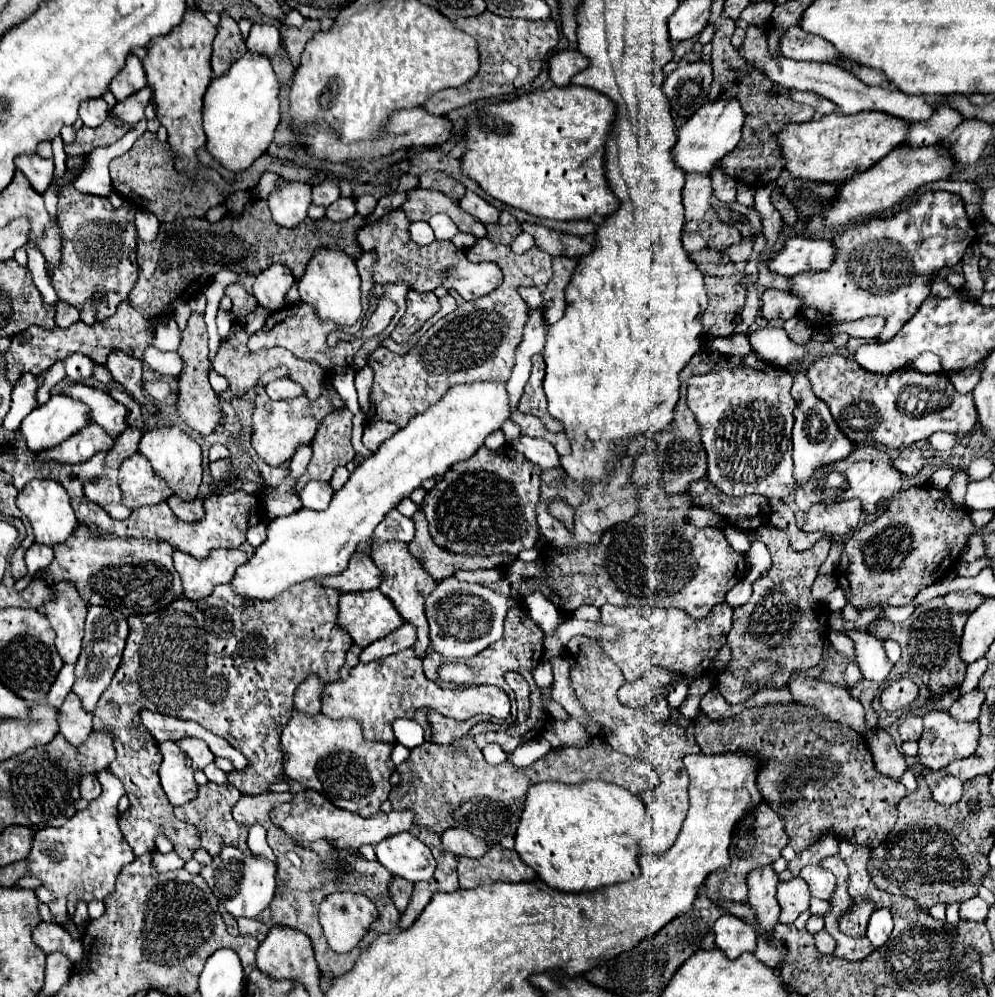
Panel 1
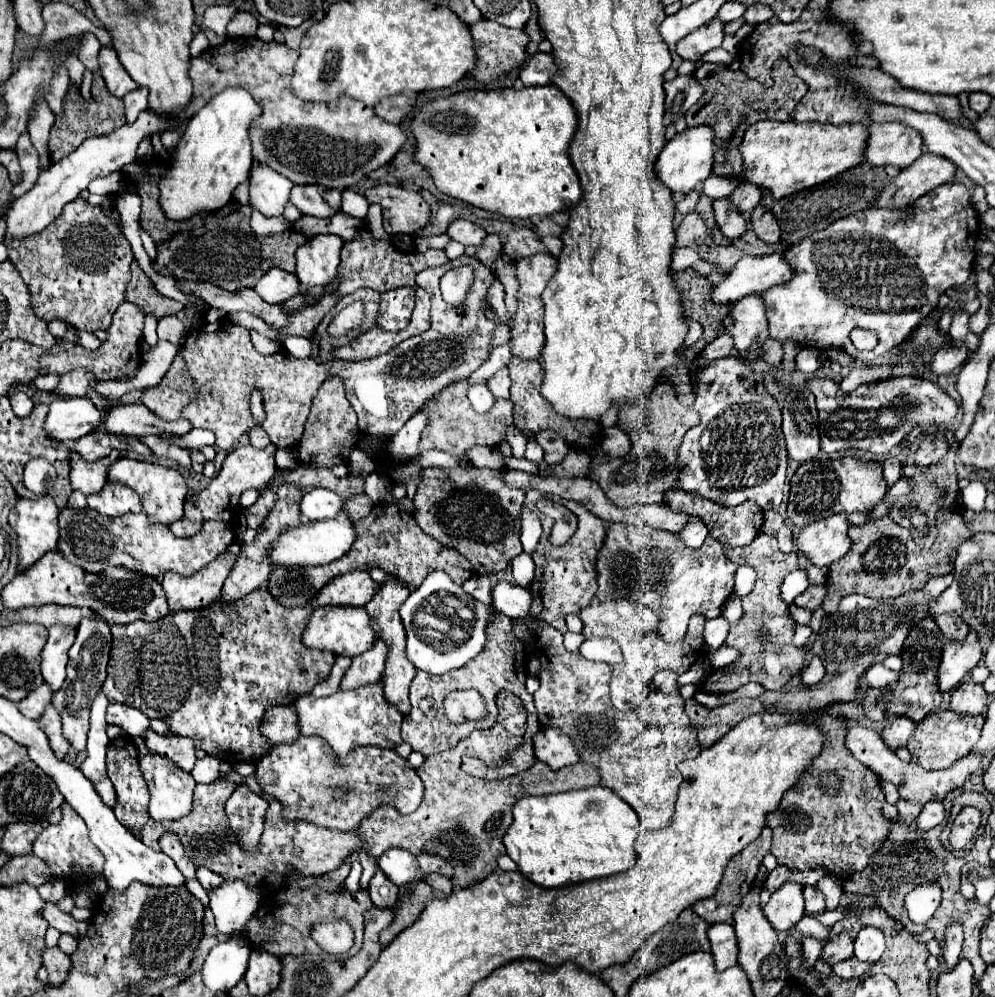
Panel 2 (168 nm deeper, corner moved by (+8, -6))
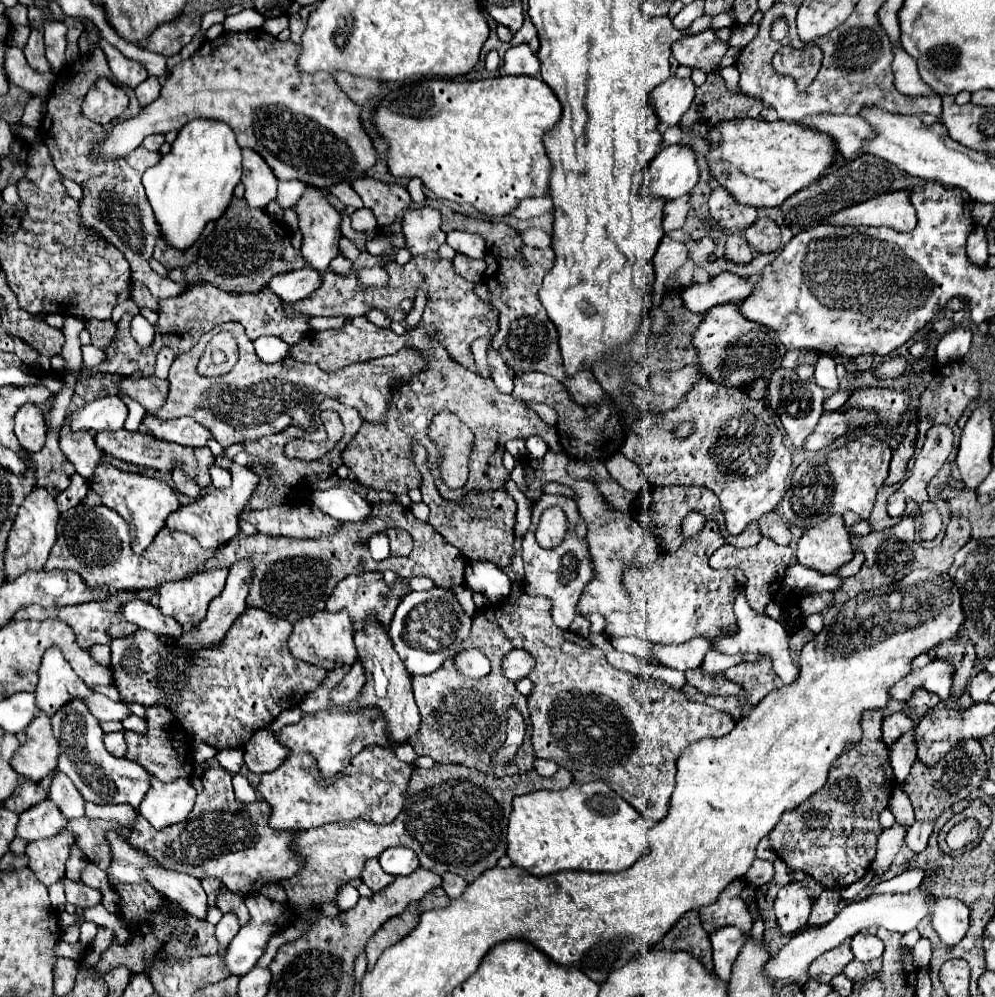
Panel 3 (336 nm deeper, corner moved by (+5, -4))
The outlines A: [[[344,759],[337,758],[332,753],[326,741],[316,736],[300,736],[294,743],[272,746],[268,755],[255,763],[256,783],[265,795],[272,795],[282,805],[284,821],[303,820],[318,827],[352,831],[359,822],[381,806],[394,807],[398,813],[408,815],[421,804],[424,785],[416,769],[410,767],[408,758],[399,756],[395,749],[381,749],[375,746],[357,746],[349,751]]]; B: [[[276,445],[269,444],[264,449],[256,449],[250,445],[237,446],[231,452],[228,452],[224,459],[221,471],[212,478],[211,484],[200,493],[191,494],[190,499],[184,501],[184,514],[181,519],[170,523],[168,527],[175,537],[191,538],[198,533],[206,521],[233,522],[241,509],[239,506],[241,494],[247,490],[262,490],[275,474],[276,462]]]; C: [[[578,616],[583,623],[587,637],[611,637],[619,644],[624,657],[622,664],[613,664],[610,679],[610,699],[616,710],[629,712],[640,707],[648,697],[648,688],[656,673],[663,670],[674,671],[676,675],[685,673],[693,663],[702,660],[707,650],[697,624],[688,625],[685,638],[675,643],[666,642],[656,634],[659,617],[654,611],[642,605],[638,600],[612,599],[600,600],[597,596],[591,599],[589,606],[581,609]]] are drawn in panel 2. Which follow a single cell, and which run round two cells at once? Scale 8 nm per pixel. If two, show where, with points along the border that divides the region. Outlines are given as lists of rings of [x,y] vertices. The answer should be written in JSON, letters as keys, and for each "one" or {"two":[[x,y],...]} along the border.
{"A":"one","B":"one","C":"one"}

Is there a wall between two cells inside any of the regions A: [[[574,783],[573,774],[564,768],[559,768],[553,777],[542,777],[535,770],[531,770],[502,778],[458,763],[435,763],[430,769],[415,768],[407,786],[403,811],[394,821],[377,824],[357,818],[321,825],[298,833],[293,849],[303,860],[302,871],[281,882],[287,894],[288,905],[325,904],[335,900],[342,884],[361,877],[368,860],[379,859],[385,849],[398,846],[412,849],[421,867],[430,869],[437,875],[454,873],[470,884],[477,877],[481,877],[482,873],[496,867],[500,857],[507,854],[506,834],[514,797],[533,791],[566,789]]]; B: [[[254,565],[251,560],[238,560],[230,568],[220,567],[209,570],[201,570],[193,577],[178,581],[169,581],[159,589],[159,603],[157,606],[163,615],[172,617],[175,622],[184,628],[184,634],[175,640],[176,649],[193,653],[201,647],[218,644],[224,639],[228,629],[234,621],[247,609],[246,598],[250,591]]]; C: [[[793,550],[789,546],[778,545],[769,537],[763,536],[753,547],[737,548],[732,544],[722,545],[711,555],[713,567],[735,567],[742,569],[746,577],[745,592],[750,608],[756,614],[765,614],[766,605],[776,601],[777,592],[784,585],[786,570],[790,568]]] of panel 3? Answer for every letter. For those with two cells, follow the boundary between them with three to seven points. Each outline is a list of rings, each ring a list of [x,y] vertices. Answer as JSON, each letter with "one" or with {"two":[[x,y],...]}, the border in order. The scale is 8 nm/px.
{"A":"one","B":{"two":[[229,568],[223,589],[208,604],[203,619],[196,625],[185,629]]},"C":"one"}

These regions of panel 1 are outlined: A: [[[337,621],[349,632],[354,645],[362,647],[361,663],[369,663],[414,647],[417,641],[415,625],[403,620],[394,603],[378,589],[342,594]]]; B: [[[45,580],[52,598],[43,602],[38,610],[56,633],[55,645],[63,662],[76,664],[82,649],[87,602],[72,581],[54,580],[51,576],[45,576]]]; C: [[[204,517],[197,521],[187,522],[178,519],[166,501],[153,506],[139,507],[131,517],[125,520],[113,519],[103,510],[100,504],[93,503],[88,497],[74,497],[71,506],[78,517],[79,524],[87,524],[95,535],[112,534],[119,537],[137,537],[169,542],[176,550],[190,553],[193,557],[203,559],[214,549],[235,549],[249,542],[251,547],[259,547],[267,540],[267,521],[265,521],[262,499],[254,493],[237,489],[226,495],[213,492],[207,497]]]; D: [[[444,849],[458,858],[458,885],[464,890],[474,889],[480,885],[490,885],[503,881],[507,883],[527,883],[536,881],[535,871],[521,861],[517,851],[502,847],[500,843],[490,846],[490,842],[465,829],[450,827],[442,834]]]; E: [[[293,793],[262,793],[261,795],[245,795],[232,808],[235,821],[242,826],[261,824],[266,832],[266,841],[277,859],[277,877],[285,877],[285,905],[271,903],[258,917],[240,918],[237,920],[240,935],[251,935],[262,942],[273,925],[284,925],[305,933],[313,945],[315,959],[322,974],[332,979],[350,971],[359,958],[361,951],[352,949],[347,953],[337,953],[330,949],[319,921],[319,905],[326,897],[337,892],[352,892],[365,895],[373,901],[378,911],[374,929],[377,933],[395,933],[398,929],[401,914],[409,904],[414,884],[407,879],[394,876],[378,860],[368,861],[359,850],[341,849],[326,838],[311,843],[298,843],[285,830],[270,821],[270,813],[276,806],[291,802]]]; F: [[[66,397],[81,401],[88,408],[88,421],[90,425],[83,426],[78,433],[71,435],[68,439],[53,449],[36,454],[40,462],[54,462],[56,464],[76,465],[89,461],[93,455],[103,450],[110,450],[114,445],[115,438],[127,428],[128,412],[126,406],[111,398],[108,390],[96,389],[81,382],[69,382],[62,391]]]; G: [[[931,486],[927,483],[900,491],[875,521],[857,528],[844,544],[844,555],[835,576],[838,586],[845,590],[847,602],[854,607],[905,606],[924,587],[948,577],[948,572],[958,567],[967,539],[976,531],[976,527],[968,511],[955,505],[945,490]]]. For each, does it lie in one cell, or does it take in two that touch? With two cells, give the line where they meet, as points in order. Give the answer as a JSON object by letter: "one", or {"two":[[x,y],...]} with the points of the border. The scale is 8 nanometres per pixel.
{"A":{"two":[[406,622],[384,636],[362,648]]},"B":"one","C":{"two":[[264,520],[252,525],[247,530],[247,540]]},"D":{"two":[[490,846],[479,857],[460,856],[458,858]]},"E":{"two":[[394,876],[387,890],[392,903],[401,913]]},"F":{"two":[[90,423],[93,422],[114,438]]},"G":"one"}

